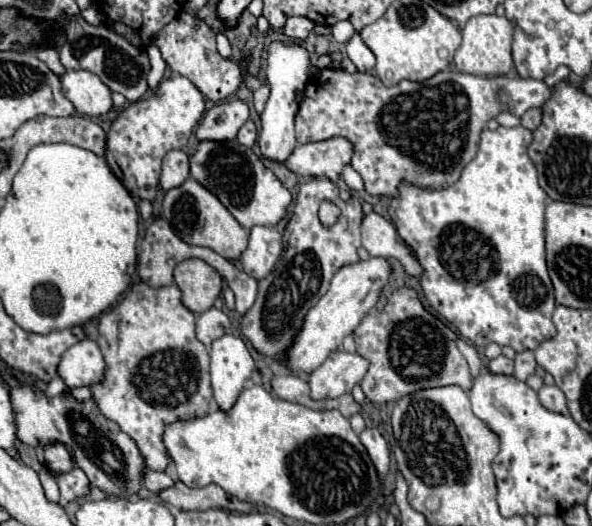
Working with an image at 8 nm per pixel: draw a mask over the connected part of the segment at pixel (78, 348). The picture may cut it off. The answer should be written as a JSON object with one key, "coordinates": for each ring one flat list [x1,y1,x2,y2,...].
{"coordinates":[[90,338,68,348,68,352,64,352,58,366,58,374,62,376,68,388,92,386,102,382,104,370,106,370,104,356,98,344]]}

